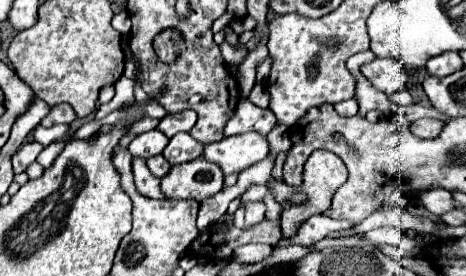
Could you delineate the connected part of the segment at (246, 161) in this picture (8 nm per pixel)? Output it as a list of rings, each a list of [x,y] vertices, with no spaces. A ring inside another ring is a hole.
[[[256,132],[230,136],[206,144],[202,156],[208,162],[218,164],[224,174],[240,174],[268,156],[268,140]]]

